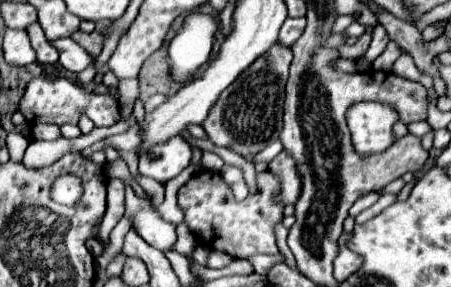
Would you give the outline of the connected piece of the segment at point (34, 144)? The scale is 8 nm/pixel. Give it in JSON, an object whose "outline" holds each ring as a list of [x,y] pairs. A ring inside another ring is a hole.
{"outline":[[[134,116],[124,122],[120,120],[118,124],[110,126],[110,128],[94,128],[90,134],[84,134],[80,138],[74,138],[74,140],[54,140],[54,142],[38,142],[38,140],[32,140],[26,148],[26,154],[24,154],[24,166],[26,168],[44,168],[44,166],[50,166],[54,164],[64,152],[68,150],[84,150],[88,146],[92,146],[94,142],[106,138],[106,136],[112,136],[112,134],[120,134],[120,132],[126,132],[132,124],[136,124]]]}

